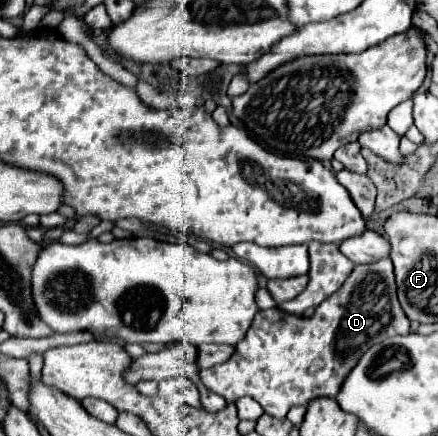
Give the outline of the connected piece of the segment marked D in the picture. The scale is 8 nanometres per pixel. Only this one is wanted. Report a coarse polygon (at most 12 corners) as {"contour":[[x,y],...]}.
{"contour":[[391,258],[313,318],[259,310],[201,382],[275,418],[335,398],[369,346],[409,334]]}

